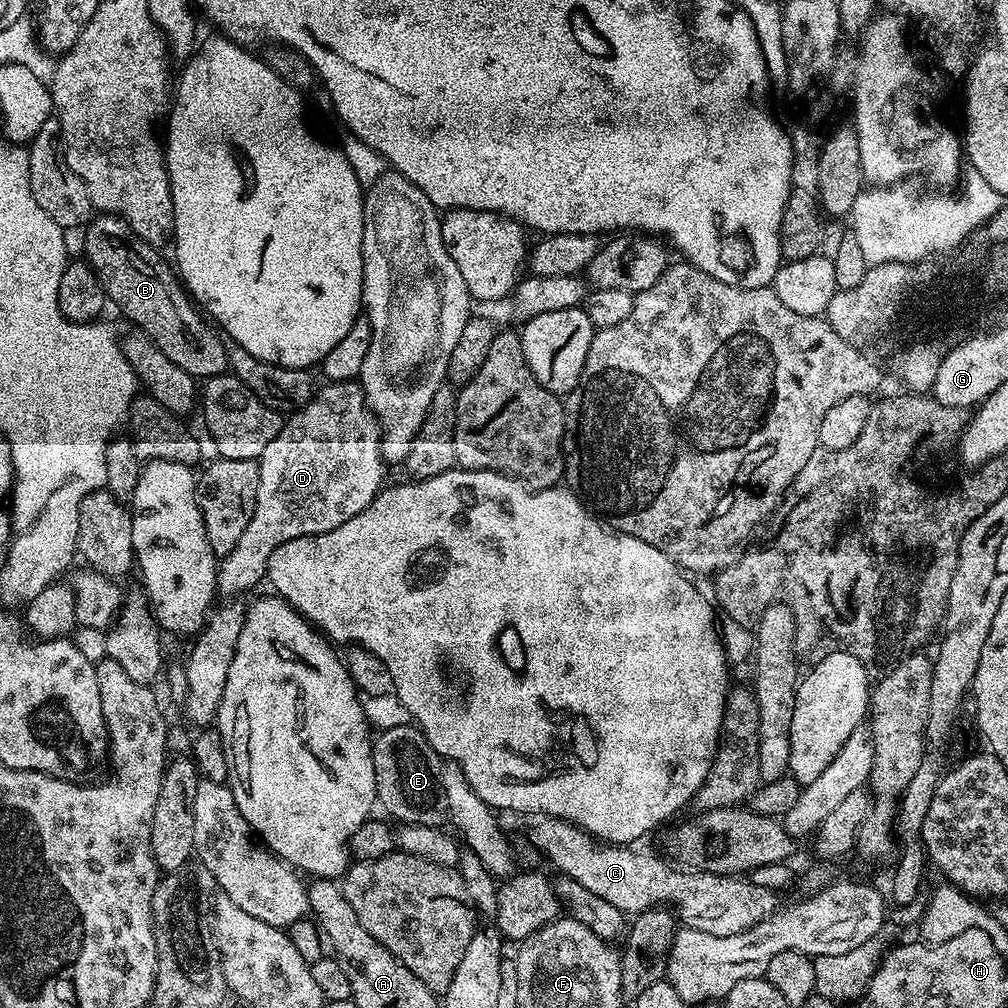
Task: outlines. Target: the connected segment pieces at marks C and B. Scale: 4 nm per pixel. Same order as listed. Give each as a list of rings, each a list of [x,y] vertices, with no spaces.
[[[540,818],[537,821],[532,836],[544,847],[549,862],[558,870],[556,872],[570,876],[622,913],[639,914],[647,908],[671,906],[683,927],[715,936],[729,936],[745,932],[777,911],[777,893],[754,886],[751,879],[716,876],[699,870],[679,872],[648,852],[635,852],[632,846],[601,842],[570,820]]]
[[[97,215],[83,232],[83,255],[100,279],[105,297],[111,303],[113,300],[174,366],[180,366],[195,378],[218,376],[229,371],[226,350],[217,329],[205,319],[188,295],[173,265],[169,261],[167,264],[153,245],[138,238],[138,234],[134,234],[119,216]]]

